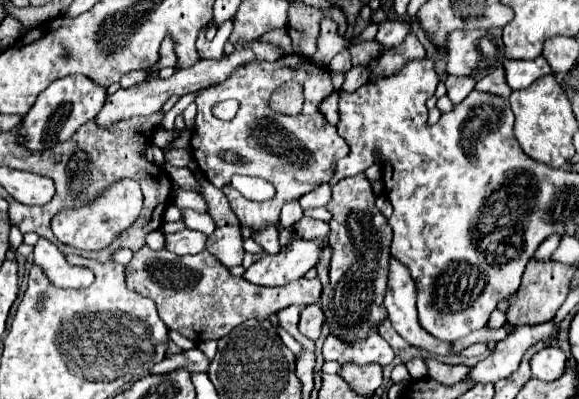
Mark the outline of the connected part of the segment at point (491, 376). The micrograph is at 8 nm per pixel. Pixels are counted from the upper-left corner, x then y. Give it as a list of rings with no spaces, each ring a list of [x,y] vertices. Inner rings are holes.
[[[553,320],[545,324],[535,326],[515,326],[505,340],[497,344],[497,348],[491,352],[489,358],[481,360],[477,366],[471,368],[467,380],[475,382],[497,382],[505,376],[511,376],[511,372],[519,366],[523,354],[537,342],[545,338],[553,338],[557,326]]]

